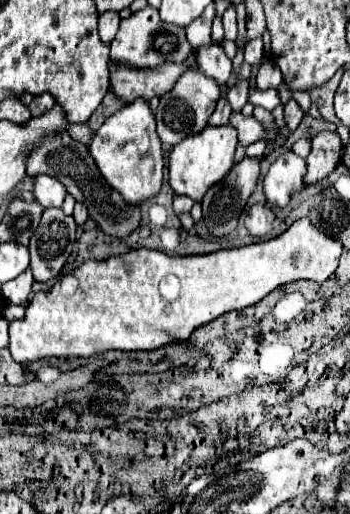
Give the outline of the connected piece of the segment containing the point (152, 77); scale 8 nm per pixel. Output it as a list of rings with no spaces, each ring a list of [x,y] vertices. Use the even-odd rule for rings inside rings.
[[[191,55],[181,65],[163,63],[157,69],[155,67],[153,69],[129,69],[127,65],[117,65],[115,61],[109,59],[111,91],[127,103],[133,103],[137,97],[143,97],[145,101],[149,101],[155,95],[161,97],[175,85],[179,75],[193,63],[195,63],[195,57]]]

